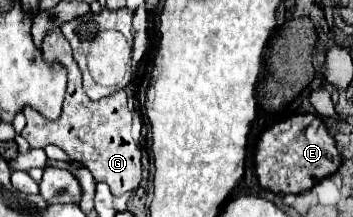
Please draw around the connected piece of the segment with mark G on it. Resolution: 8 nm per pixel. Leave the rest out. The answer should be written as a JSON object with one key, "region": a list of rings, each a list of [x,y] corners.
{"region":[[[53,29],[47,33],[43,41],[43,59],[47,63],[61,63],[67,69],[67,93],[63,101],[61,115],[57,119],[47,119],[33,107],[25,107],[23,115],[27,119],[21,137],[29,143],[29,147],[47,147],[49,143],[61,147],[73,161],[85,165],[95,181],[103,181],[111,187],[113,195],[131,193],[141,183],[141,151],[131,137],[133,111],[129,109],[129,101],[125,91],[117,91],[109,97],[93,101],[83,91],[81,71],[73,59],[73,51],[61,29]]]}

